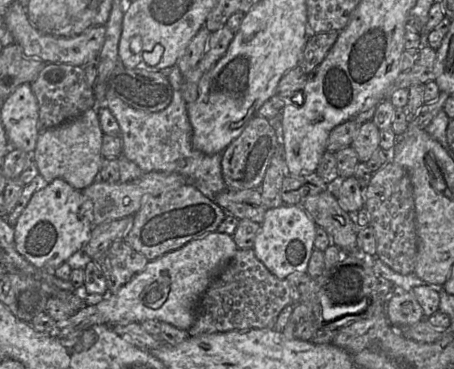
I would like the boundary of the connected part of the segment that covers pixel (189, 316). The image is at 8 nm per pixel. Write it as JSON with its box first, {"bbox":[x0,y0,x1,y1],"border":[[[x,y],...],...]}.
{"bbox":[53,231,238,339],"border":[[[217,231],[194,239],[177,250],[168,252],[159,258],[148,261],[143,271],[136,274],[129,282],[124,284],[116,293],[108,293],[102,300],[93,301],[66,322],[57,322],[59,329],[54,329],[53,336],[71,339],[80,332],[90,329],[94,325],[125,325],[129,323],[142,323],[145,320],[156,320],[171,324],[172,326],[188,331],[193,325],[200,299],[211,282],[222,272],[228,262],[234,257],[238,247],[232,236]]]}

